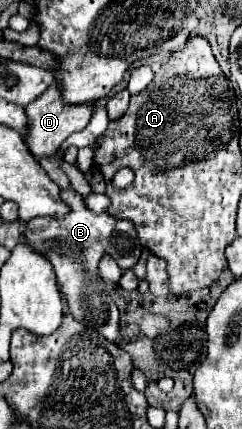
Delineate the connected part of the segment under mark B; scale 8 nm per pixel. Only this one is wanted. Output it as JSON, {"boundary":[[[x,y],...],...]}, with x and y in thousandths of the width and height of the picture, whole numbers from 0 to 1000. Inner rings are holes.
{"boundary":[[[289,438],[256,443],[248,462],[256,471],[273,471],[289,494],[248,508],[223,503],[132,508],[124,517],[107,517],[107,536],[91,541],[99,564],[223,620],[240,676],[273,699],[289,737],[405,769],[446,793],[488,797],[496,793],[488,718],[455,695],[438,695],[438,676],[455,676],[455,667],[413,648],[405,611],[421,606],[430,592],[463,597],[504,629],[529,629],[570,611],[587,592],[587,573],[554,545],[554,522],[529,513],[455,508],[455,499],[438,494],[421,499],[364,494],[339,476],[339,457]]]}

